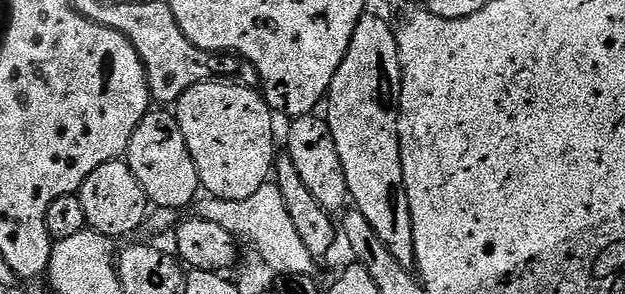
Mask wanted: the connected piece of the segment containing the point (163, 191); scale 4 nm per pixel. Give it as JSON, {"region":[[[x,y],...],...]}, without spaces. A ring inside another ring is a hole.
{"region":[[[149,110],[145,114],[138,130],[134,130],[128,143],[126,162],[130,170],[134,170],[134,178],[138,178],[149,201],[157,209],[183,210],[192,199],[193,201],[197,199],[196,192],[201,191],[194,158],[190,158],[186,138],[182,138],[182,126],[178,126],[175,115],[171,111]]]}

